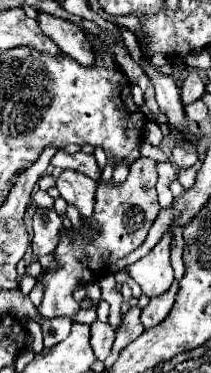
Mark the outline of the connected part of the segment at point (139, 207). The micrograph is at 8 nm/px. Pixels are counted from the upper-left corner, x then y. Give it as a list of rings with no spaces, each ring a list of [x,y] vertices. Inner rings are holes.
[[[139,157],[131,165],[131,171],[123,185],[113,187],[111,183],[107,183],[107,185],[97,187],[93,219],[85,221],[87,225],[97,229],[97,237],[93,241],[83,241],[77,231],[67,233],[63,229],[61,241],[57,249],[53,251],[55,259],[61,263],[61,269],[41,275],[45,283],[45,295],[43,295],[41,305],[37,307],[41,317],[45,319],[73,317],[79,311],[79,303],[73,299],[73,291],[89,281],[101,279],[101,275],[107,271],[107,267],[113,261],[129,255],[145,241],[147,231],[159,213],[155,183],[157,183],[157,161]]]

